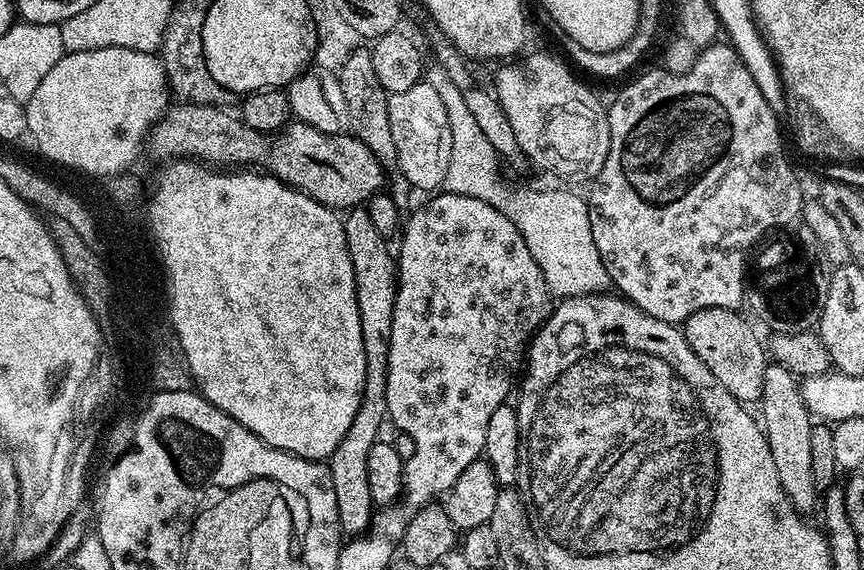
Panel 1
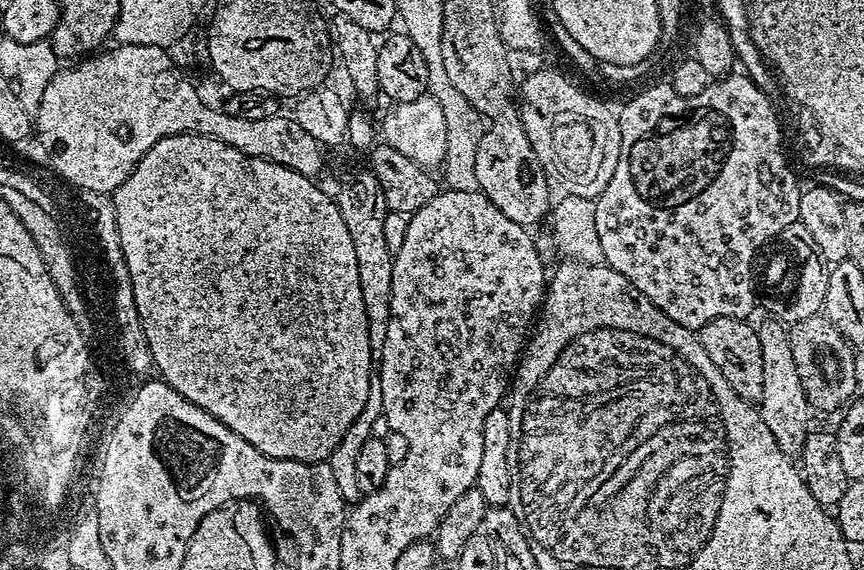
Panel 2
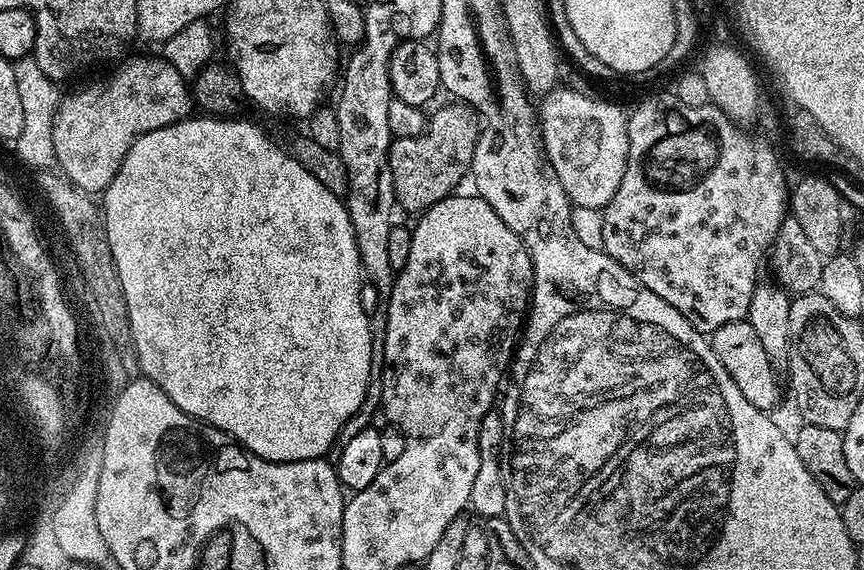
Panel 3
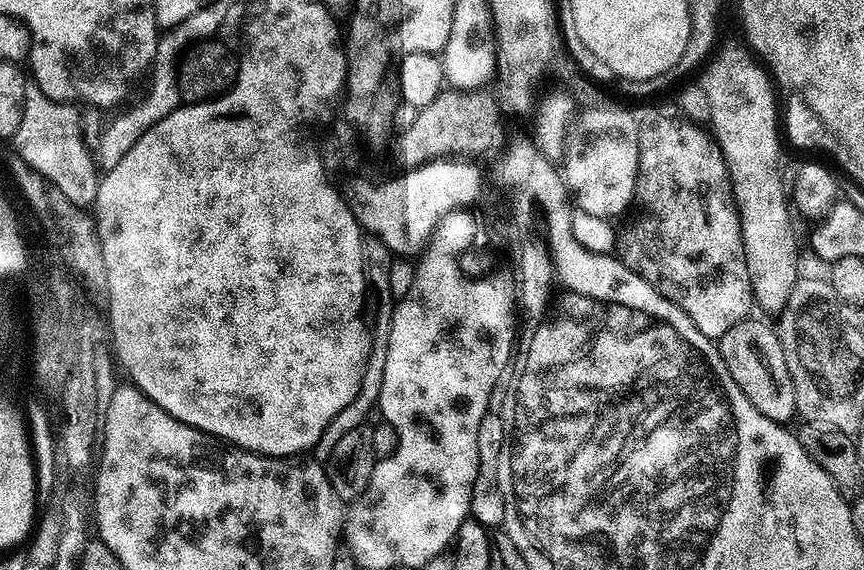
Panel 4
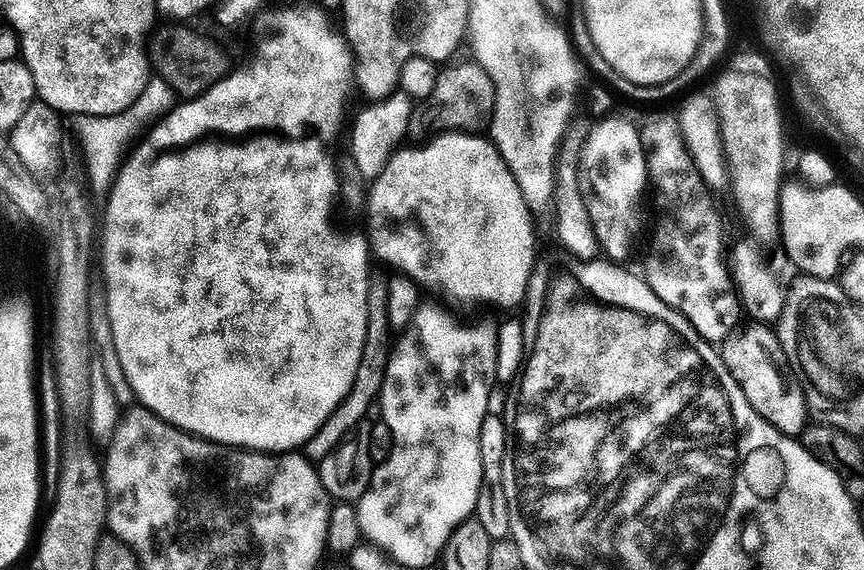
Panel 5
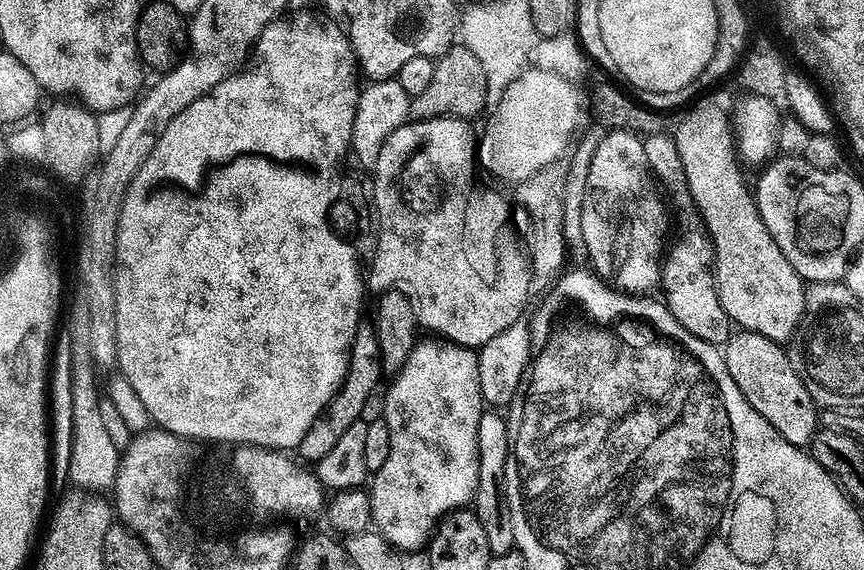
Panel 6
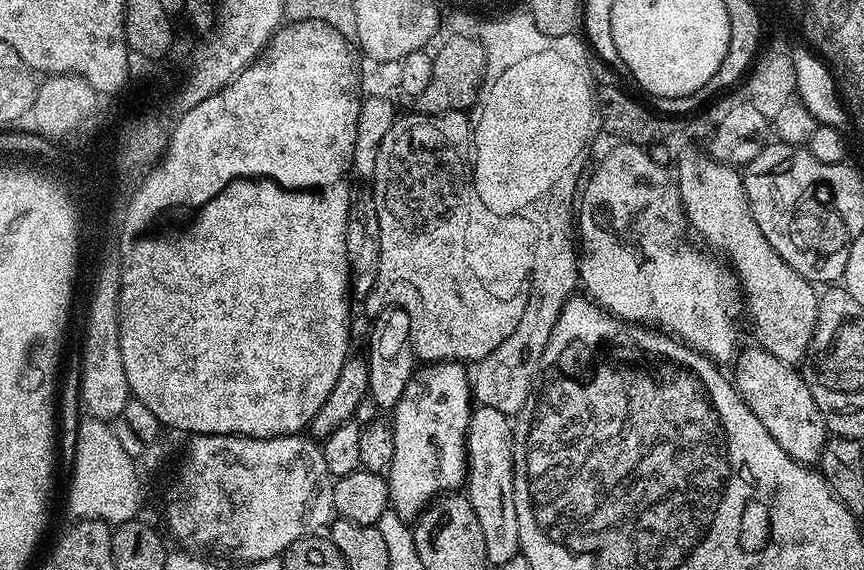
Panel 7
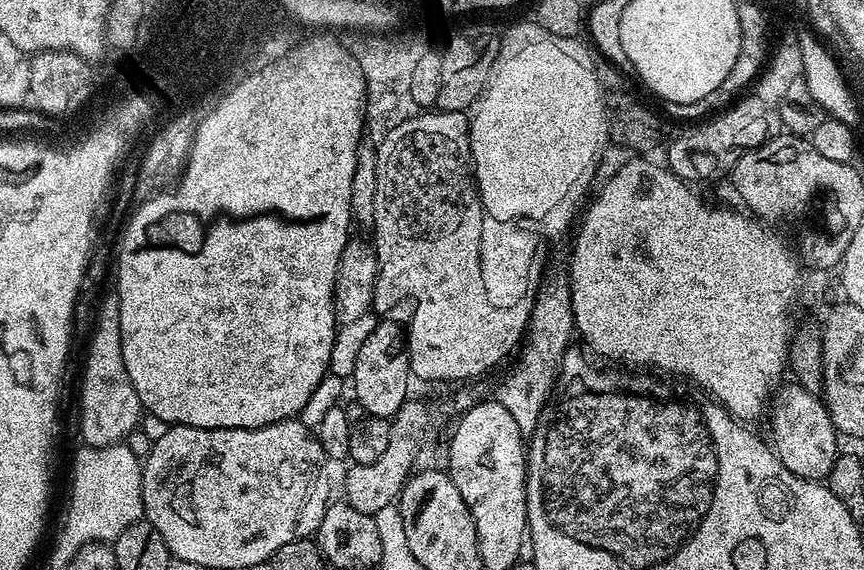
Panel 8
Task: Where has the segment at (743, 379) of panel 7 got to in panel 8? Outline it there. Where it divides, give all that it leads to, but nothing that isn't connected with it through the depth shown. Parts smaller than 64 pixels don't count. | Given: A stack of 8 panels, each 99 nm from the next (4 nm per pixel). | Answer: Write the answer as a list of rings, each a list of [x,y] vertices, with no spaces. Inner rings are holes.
[[[799,382],[791,383],[781,383],[775,389],[770,400],[773,444],[771,447],[785,472],[791,475],[798,474],[799,479],[806,478],[817,482],[827,481],[838,455],[836,427],[832,425],[832,419],[823,399],[820,399],[815,393],[805,390]]]

